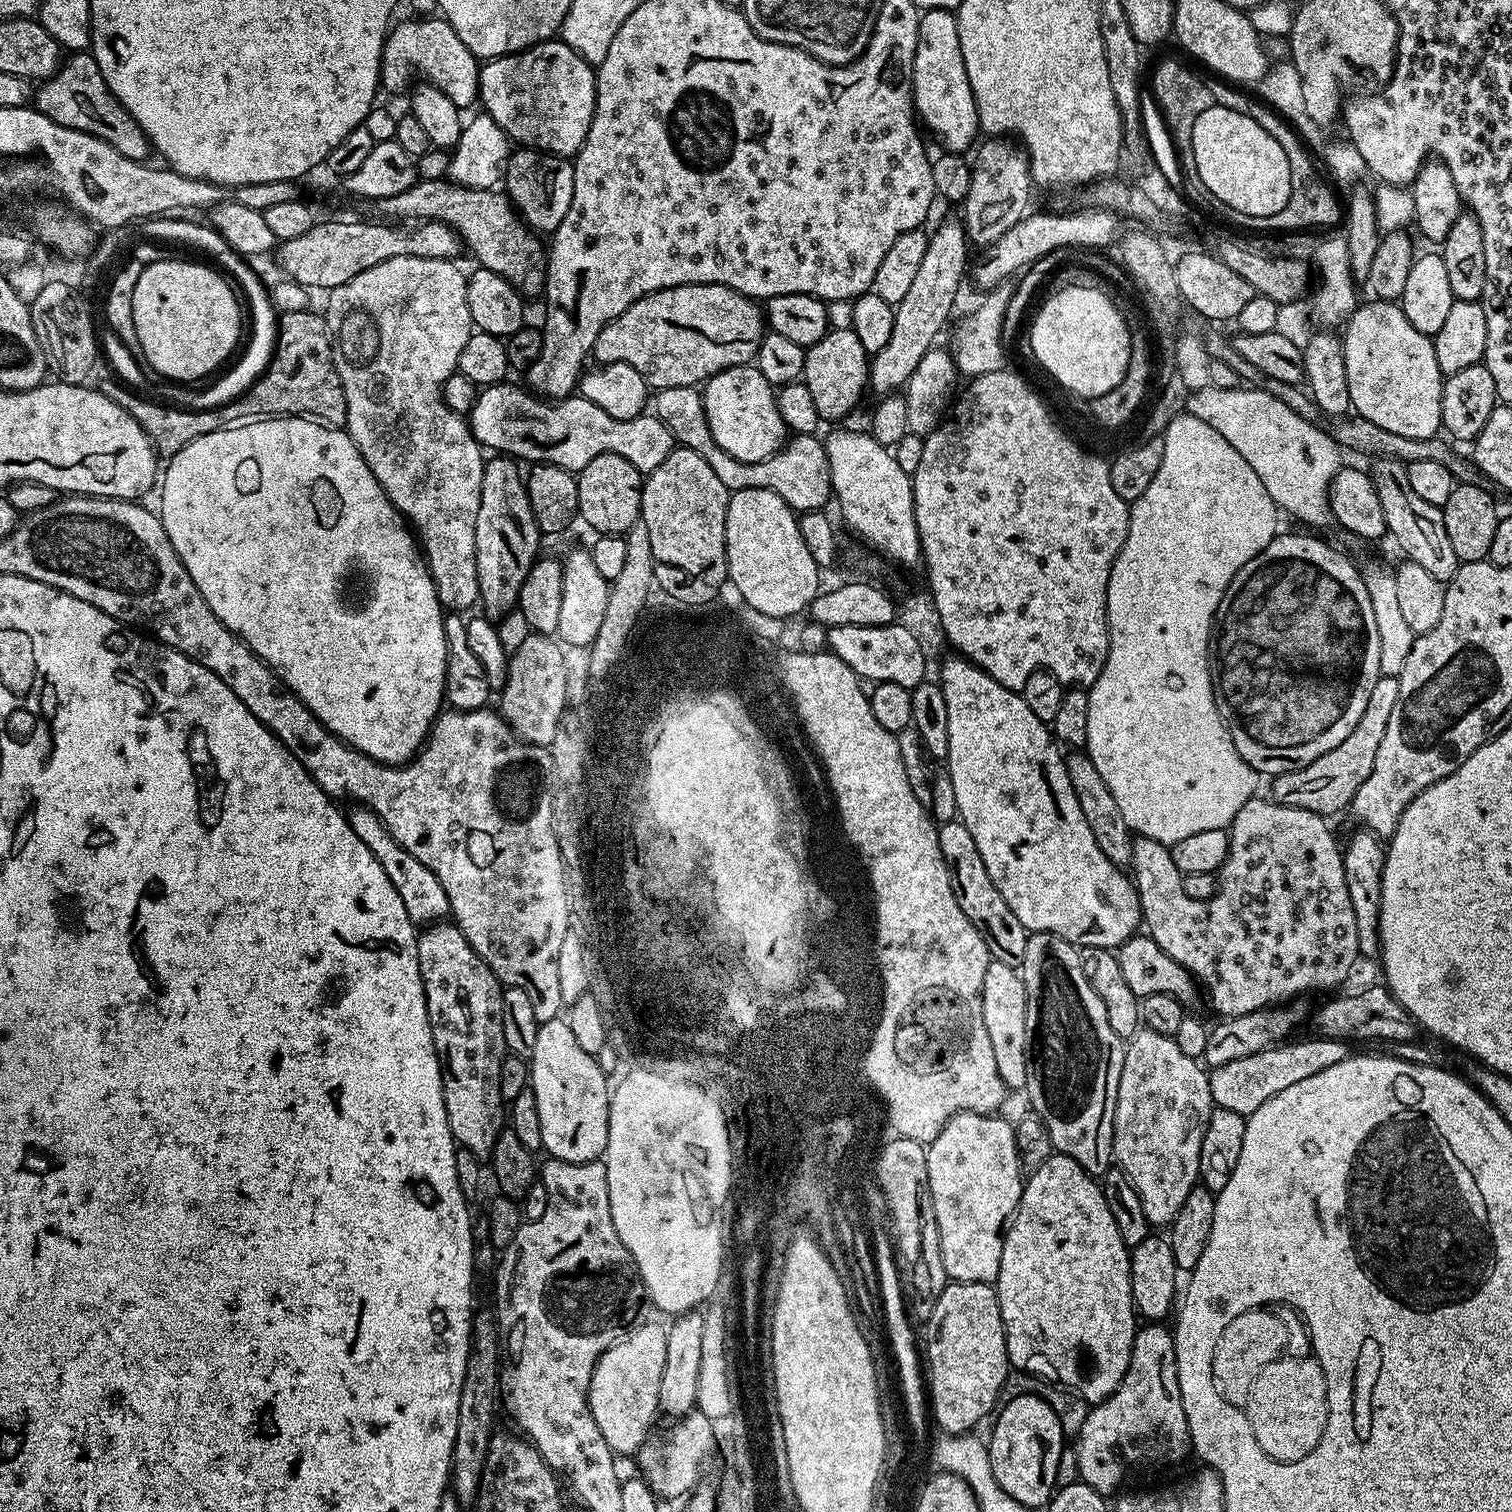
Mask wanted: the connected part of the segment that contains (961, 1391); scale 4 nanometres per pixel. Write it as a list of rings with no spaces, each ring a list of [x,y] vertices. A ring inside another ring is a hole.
[[[949,1282],[932,1311],[931,1327],[936,1327],[936,1337],[928,1344],[926,1376],[930,1381],[930,1412],[940,1423],[944,1434],[968,1434],[992,1407],[997,1407],[996,1399],[1004,1388],[1004,1379],[1010,1373],[1008,1347],[1002,1322],[1002,1310],[996,1297],[996,1289],[990,1284],[978,1282]]]

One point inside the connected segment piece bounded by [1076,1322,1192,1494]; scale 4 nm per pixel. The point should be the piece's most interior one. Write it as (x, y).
(1144, 1422)

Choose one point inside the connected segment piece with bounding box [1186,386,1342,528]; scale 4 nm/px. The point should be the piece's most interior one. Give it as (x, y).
(1297, 461)

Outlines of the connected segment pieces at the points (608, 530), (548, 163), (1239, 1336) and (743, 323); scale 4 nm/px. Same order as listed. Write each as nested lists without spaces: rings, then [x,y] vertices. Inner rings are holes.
[[[609,452],[598,454],[598,458],[594,458],[594,462],[590,462],[590,466],[586,466],[578,473],[576,485],[578,486],[578,506],[580,507],[579,519],[581,521],[584,519],[593,528],[593,533],[619,536],[629,532],[640,520],[640,503],[644,489],[642,473],[634,466],[630,466],[630,462],[626,462],[626,458]]]
[[[521,147],[516,151],[509,155],[503,169],[503,191],[529,228],[540,234],[551,234],[562,218],[566,218],[566,210],[570,210],[570,198],[574,194],[573,161],[553,152],[539,152],[537,148]]]
[[[1252,1309],[1235,1316],[1227,1324],[1212,1356],[1212,1373],[1216,1386],[1228,1404],[1245,1407],[1254,1380],[1264,1366],[1280,1358],[1287,1349],[1287,1328],[1273,1311]]]
[[[679,284],[673,288],[663,288],[661,292],[652,292],[648,296],[643,296],[641,300],[631,304],[625,312],[618,314],[618,318],[610,321],[602,330],[602,334],[598,334],[598,338],[592,347],[591,355],[593,357],[597,356],[597,361],[600,364],[626,362],[630,366],[634,366],[634,370],[638,370],[638,374],[642,374],[642,378],[648,384],[649,389],[652,390],[669,388],[670,386],[686,386],[687,388],[691,388],[693,386],[703,385],[711,376],[727,368],[752,364],[755,361],[760,344],[763,342],[765,335],[766,312],[755,299],[743,296],[741,292],[735,292],[732,288],[727,288],[721,284]]]

